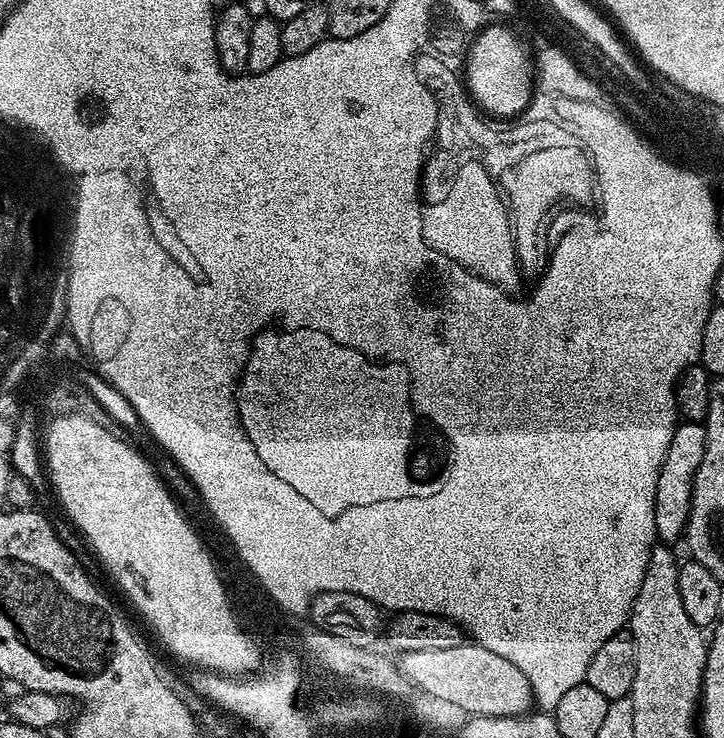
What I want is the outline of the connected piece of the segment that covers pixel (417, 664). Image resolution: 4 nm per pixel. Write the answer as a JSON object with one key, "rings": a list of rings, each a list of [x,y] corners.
{"rings":[[[466,642],[450,650],[405,652],[398,663],[401,672],[417,689],[455,702],[473,717],[523,716],[534,704],[532,687],[526,674],[522,674],[514,662],[506,662],[506,658],[493,654],[475,642]]]}

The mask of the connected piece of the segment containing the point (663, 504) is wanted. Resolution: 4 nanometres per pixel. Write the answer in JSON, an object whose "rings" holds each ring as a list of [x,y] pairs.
{"rings":[[[677,423],[674,438],[670,438],[670,450],[666,450],[666,458],[662,462],[662,470],[658,470],[658,490],[654,490],[654,526],[657,537],[665,545],[675,545],[675,540],[679,541],[684,535],[684,525],[690,514],[692,483],[698,466],[702,466],[705,450],[706,430],[703,423]]]}

